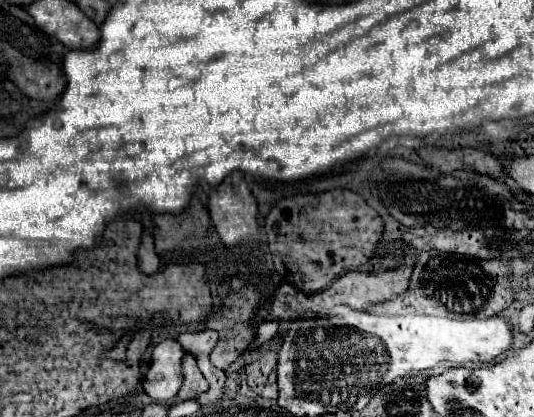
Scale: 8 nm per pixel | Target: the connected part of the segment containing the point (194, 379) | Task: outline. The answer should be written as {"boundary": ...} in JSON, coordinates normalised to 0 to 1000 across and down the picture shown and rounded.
{"boundary":[[[348,849],[345,863],[341,863],[341,906],[345,906],[345,916],[337,926],[333,954],[337,959],[348,959],[348,930],[356,940],[378,930],[378,892],[367,892],[367,863],[356,849]]]}

